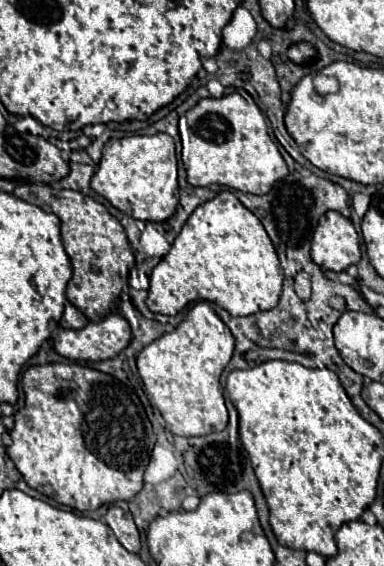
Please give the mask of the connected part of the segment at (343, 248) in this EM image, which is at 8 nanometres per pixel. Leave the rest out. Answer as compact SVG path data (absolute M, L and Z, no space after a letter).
M338 211L320 217L312 237L312 261L328 271L346 271L360 261L360 241L350 219Z

